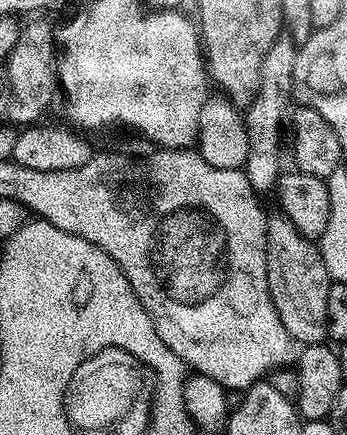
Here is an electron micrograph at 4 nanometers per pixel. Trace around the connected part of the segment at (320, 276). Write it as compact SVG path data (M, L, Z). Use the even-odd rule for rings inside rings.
M272 214L268 218L266 274L268 293L274 302L274 310L293 341L300 346L325 343L328 335L326 294L330 283L326 262L322 262L319 247L298 234L298 230L294 230L294 222L290 222L282 214Z

